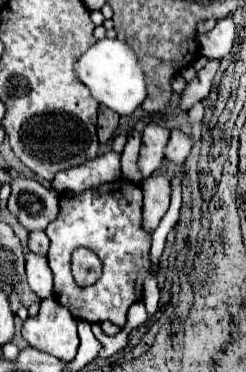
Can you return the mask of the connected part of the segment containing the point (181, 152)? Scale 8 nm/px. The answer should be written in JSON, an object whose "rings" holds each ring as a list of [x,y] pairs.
{"rings":[[[171,130],[171,138],[167,144],[167,160],[175,162],[175,164],[183,164],[187,160],[187,156],[193,150],[193,138],[181,130]]]}

